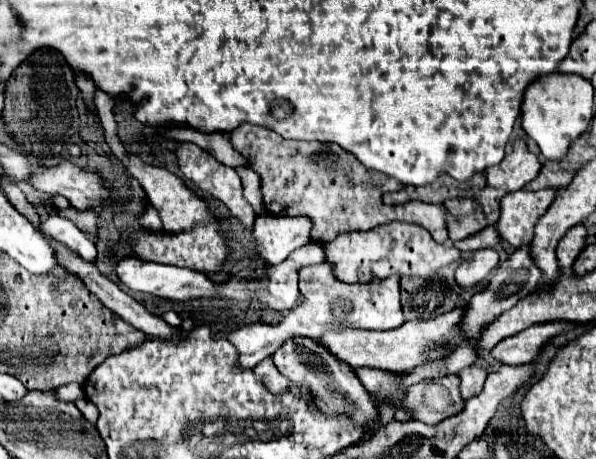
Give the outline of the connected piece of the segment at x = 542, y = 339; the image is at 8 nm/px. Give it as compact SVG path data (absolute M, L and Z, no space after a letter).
M549 321L541 325L533 325L513 337L503 339L493 347L493 357L503 365L523 365L541 355L541 349L563 331L573 329L571 321Z

